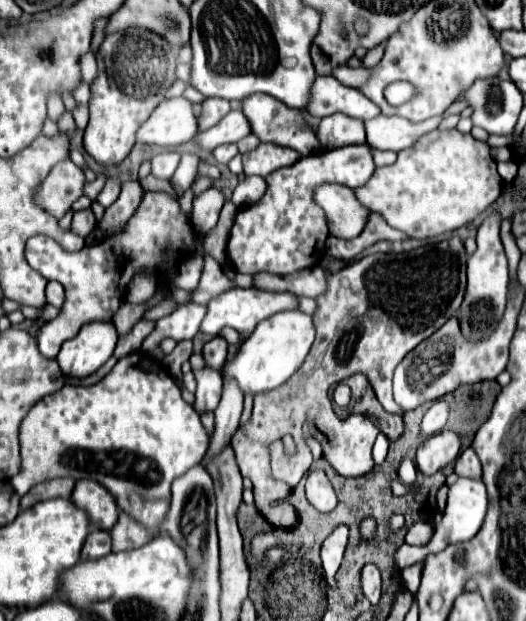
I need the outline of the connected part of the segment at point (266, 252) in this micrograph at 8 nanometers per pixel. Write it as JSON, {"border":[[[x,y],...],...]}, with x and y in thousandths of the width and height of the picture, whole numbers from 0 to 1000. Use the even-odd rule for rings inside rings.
{"border":[[[677,232],[578,251],[563,264],[513,280],[513,287],[506,287],[510,306],[502,319],[449,341],[433,386],[433,415],[445,425],[445,432],[460,441],[517,438],[540,444],[601,428],[616,415],[624,364],[616,345],[605,338],[605,332],[597,332],[597,300],[635,293],[681,303],[692,293],[700,293],[711,274],[715,264],[703,235]]]}

